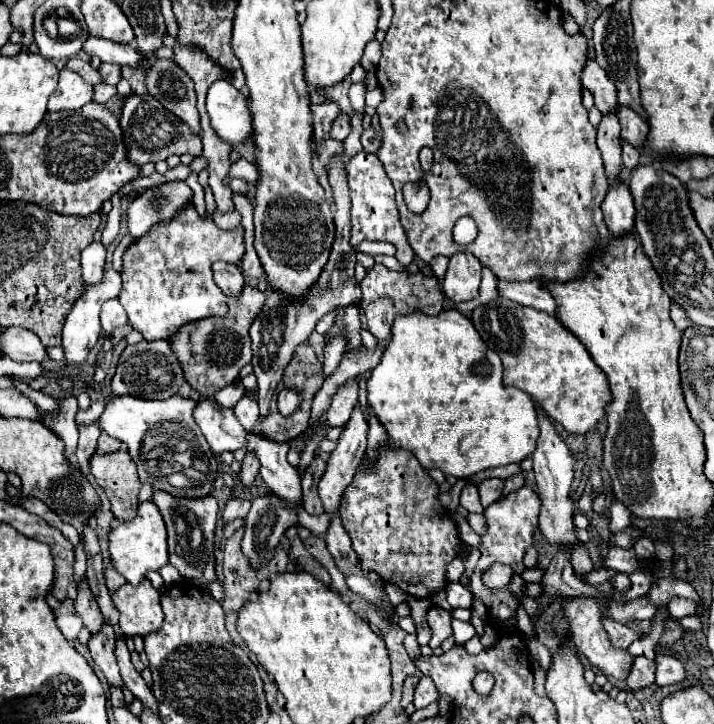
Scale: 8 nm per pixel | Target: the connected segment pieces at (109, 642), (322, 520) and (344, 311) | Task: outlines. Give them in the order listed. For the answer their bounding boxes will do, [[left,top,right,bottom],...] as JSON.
[[87,622,123,686],[297,506,329,536],[325,306,361,350]]

